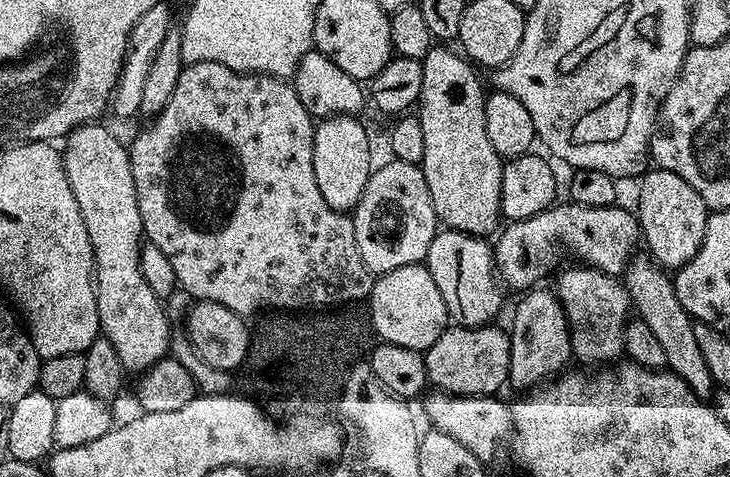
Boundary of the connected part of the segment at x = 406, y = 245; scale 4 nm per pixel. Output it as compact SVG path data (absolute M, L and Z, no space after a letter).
M395 158L389 161L381 168L379 165L368 177L360 200L351 213L354 238L358 242L362 262L366 262L373 274L427 261L430 242L438 231L434 202L426 186L423 167Z

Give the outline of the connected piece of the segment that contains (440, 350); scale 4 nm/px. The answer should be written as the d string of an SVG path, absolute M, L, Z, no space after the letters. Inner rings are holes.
M449 326L424 353L424 365L429 381L437 389L453 396L492 396L503 384L509 383L510 346L509 333L497 326L466 328Z

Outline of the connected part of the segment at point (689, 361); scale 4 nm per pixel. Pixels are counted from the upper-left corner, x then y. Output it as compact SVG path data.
M633 255L627 261L626 271L622 276L631 307L634 312L636 310L635 315L644 320L658 338L662 345L662 354L666 354L667 367L688 383L695 396L711 397L714 381L706 366L706 358L702 358L702 350L698 350L698 338L694 338L694 321L682 302L678 302L673 277L661 265L653 262L647 255L644 256Z

